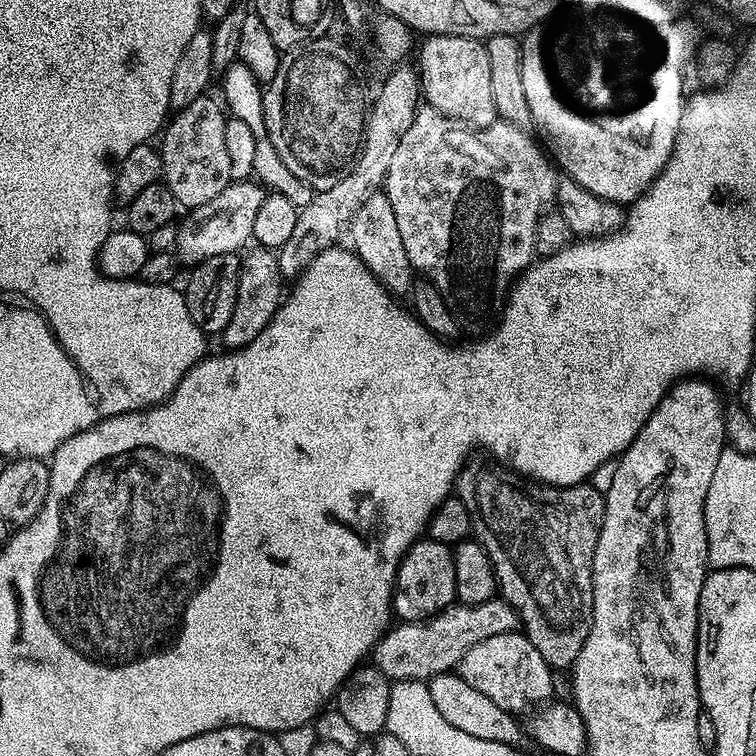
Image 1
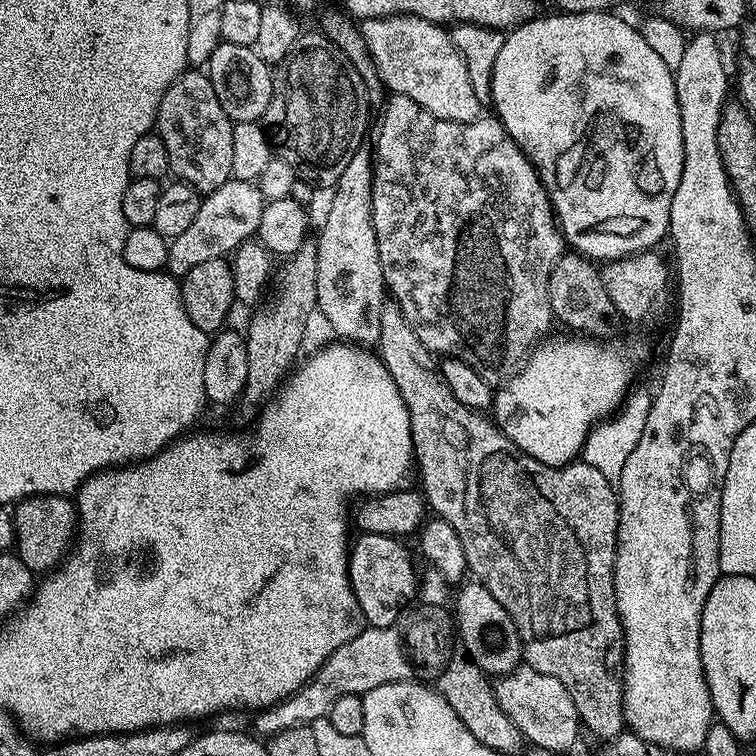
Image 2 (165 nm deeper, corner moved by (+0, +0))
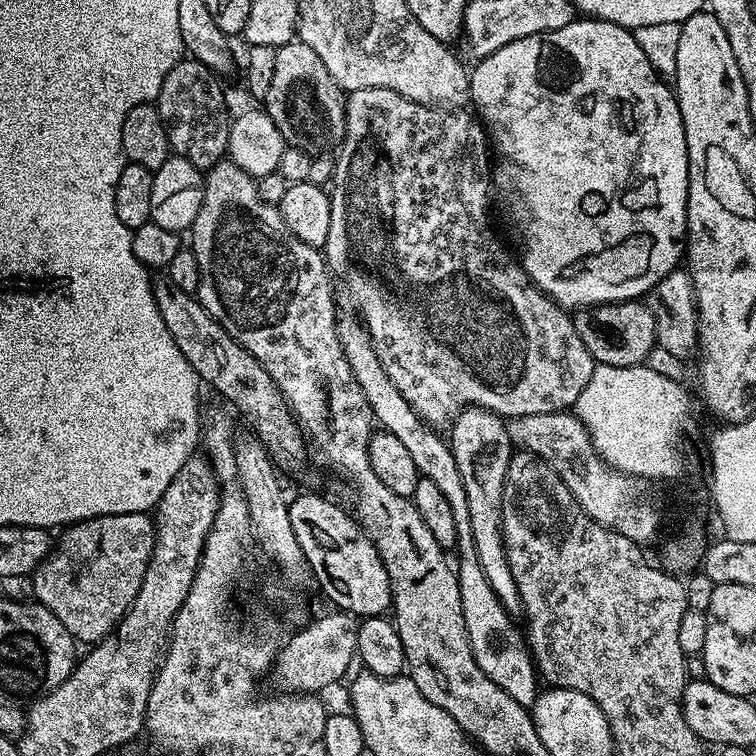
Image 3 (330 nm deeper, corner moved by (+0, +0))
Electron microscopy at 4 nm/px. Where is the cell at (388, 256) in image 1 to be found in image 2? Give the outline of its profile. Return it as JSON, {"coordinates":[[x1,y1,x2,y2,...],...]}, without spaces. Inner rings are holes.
{"coordinates":[[388,302,388,303,385,303,385,305,384,305,384,309,383,309,383,310,382,310,382,312,381,312,381,336,380,336,380,341,379,341,379,343,378,343,378,355,379,355,379,357,380,357,380,361,381,361,381,362,382,362,382,363,383,363,383,364,384,364,384,365,385,365,385,366,386,366,386,370,390,370,390,376,391,376,391,377,392,377,392,378,394,378,394,386,398,386,398,394,402,394,402,398,403,398,403,399,404,399,404,401,405,401,405,402,406,402,406,410,407,410,407,411,408,411,408,413,409,413,409,414,410,414,410,426,411,426,411,427,412,427,412,451,413,451,413,453,414,453,414,464,415,464,415,467,416,467,416,468,417,468,417,469,418,469,418,476,419,476,419,472,420,472,420,484,421,484,421,486,420,486,420,485,419,485,419,487,420,487,420,488,421,488,421,489,422,489,422,495,423,495,423,497,424,497,424,499,425,499,425,501,426,501,426,504,427,504,427,507,428,507,428,508,429,508,429,509,431,509,431,511,432,511,432,512,433,512,433,513,435,513,435,515,437,515,437,516,441,516,441,518,442,518,442,519,444,519,444,520,445,520,445,521,446,521,446,522,450,522,450,526,454,526,454,531,456,531,456,533,458,533,458,538,459,538,459,540,460,540,460,541,462,541,462,550,466,550,466,562,467,562,467,563,468,563,468,571,469,571,469,573,471,573,471,575,472,575,472,576,473,576,473,577,475,577,475,579,476,579,476,580,477,580,477,581,480,581,480,583,481,583,481,584,482,584,482,586,484,586,484,587,485,587,485,588,486,588,486,590,490,590,490,594,492,594,492,595,493,595,493,596,494,596,494,599,495,599,495,601,497,601,497,602,498,602,498,603,499,603,499,605,501,605,501,606,502,606,502,608,503,608,503,610,506,610,506,613,508,613,508,615,509,615,509,616,510,616,510,618,512,618,512,619,513,619,513,622,514,622,514,626,516,626,516,627,517,627,517,632,518,632,518,634,519,634,519,635,520,635,520,640,521,640,521,646,522,646,522,648,523,648,523,657,522,657,522,660,523,660,523,663,524,663,524,664,525,664,525,665,527,665,527,667,530,667,530,668,533,668,533,669,534,669,534,670,538,670,538,674,550,674,550,678,558,678,558,682,562,682,562,686,566,686,566,694,570,694,570,698,574,698,574,710,578,710,578,714,579,714,579,715,580,715,580,723,581,723,581,725,583,725,583,727,584,727,584,728,585,728,585,729,587,729,587,731,588,731,588,728,589,728,589,730,590,730,590,731,592,731,592,732,593,732,593,734,594,734,594,735,596,735,596,736,600,736,600,737,599,737,599,739,600,739,600,740,601,740,601,741,606,741,606,740,615,740,615,739,616,739,616,737,617,737,617,736,619,736,619,735,620,735,620,733,621,733,621,732,623,732,623,731,625,731,625,728,626,728,626,725,625,725,625,723,624,723,624,681,623,681,623,679,622,679,622,665,623,665,623,663,624,663,624,631,623,631,623,630,622,630,622,626,621,626,621,625,620,625,620,615,619,615,619,614,618,614,618,610,617,610,617,609,616,609,616,591,615,591,615,590,614,590,614,562,615,562,615,561,616,561,616,539,617,539,617,538,618,538,618,522,619,522,619,521,620,521,620,497,619,497,619,495,618,495,618,492,617,492,617,489,616,489,616,488,615,488,615,487,614,487,614,484,613,484,613,481,610,481,610,480,607,480,607,478,605,478,605,477,604,477,604,475,603,475,603,474,602,474,602,470,594,470,594,466,590,466,590,465,589,465,589,464,585,464,585,463,583,463,583,462,573,462,573,463,571,463,571,464,564,464,564,465,563,465,563,466,562,466,562,467,560,467,560,468,559,468,559,467,558,467,558,466,546,466,546,462,538,462,538,458,534,458,534,457,533,457,533,456,531,456,531,455,530,455,530,454,526,454,526,453,525,453,525,452,524,452,524,451,522,451,522,450,521,450,521,448,519,448,519,447,518,447,518,446,514,446,514,442,510,442,510,438,506,438,506,434,505,434,505,433,504,433,504,432,503,432,503,430,501,430,501,429,500,429,500,428,498,428,498,427,496,427,496,425,495,425,495,423,493,423,493,421,492,421,492,420,491,420,491,419,489,419,489,417,488,417,488,416,487,416,487,415,485,415,485,413,484,413,484,412,483,412,483,411,480,411,480,410,477,410,477,409,474,409,474,408,471,408,471,407,470,407,470,406,462,406,462,402,458,402,458,398,454,398,454,394,450,394,450,386,446,386,446,378,442,378,442,374,441,374,441,373,440,373,440,366,439,366,439,363,438,363,438,360,437,360,437,357,436,357,436,356,435,356,435,355,434,355,434,354,433,354,433,352,431,352,431,350,429,350,429,349,428,349,428,348,427,348,427,347,426,347,426,346,422,346,422,340,421,340,421,339,420,339,420,338,418,338,418,336,417,336,417,335,416,335,416,334,414,334,414,330,413,330,413,329,412,329,412,327,411,327,411,326,410,326,410,322,406,322,406,318,405,318,405,317,404,317,404,315,403,315,403,314,402,314,402,310,401,310,401,309,400,309,400,307,398,307,398,306,397,306,397,305,396,305,396,303,395,303,395,302]]}

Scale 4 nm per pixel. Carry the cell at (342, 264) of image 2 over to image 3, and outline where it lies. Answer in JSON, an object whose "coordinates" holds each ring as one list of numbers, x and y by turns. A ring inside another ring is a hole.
{"coordinates":[[341,317,336,328,339,344,350,364,352,376,362,387,366,400,370,402,375,423,396,438,409,451,416,471,423,479,434,482,434,486,446,496,453,513,456,532,456,577,461,595,462,614,466,621,467,636,470,638,471,650,479,669,496,686,505,690,510,698,514,698,522,707,531,709,540,693,540,680,535,671,535,663,523,633,516,628,511,615,498,602,497,595,486,581,481,563,478,562,477,550,474,547,474,534,470,525,469,502,466,500,465,486,458,471,451,445,426,427,416,412,410,407,398,388,390,382,389,375,382,368,377,354,369,340,368,330,361,321,354,322,350,318]]}

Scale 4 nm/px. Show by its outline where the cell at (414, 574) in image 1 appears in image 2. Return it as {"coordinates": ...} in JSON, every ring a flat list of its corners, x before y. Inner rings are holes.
{"coordinates":[[368,532,357,537,348,552,348,581,354,590,354,598,358,598,365,621,373,628,385,628,417,599,416,564,403,539]]}

